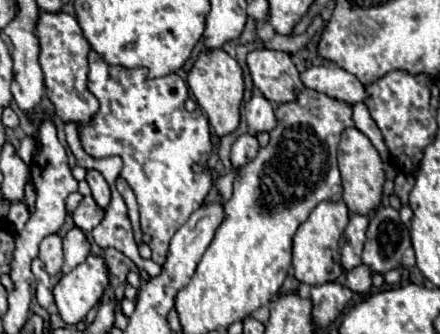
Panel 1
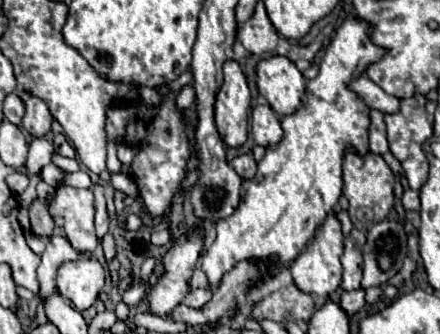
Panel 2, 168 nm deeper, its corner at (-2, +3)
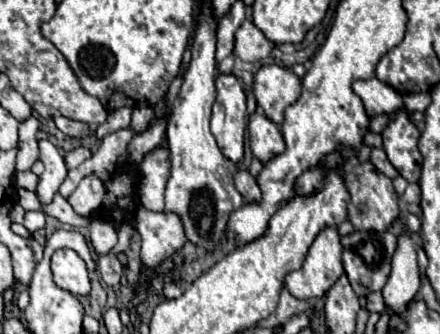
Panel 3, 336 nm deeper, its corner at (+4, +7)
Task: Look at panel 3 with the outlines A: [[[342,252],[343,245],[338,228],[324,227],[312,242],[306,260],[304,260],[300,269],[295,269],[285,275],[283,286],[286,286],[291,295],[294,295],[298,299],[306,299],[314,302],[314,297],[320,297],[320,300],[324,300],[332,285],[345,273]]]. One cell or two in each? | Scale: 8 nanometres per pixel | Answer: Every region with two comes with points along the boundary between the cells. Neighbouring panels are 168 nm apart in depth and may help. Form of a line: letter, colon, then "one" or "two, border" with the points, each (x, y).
A: one

